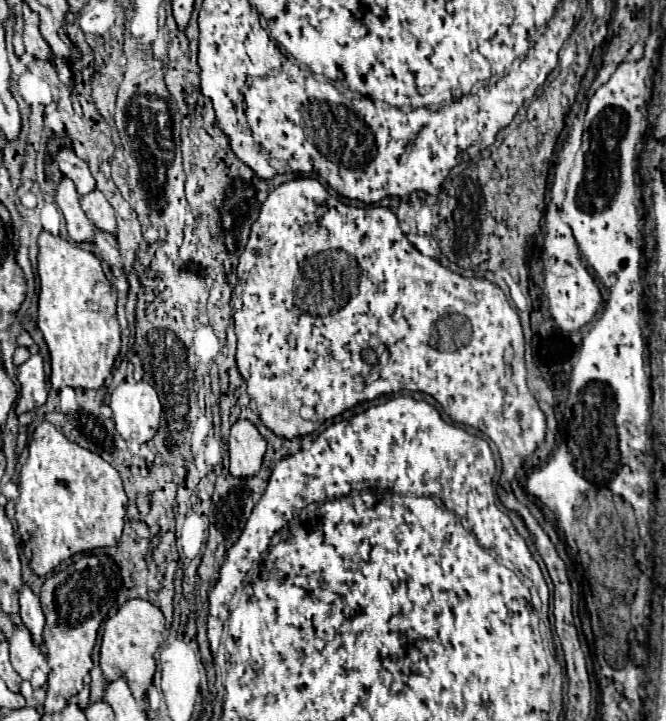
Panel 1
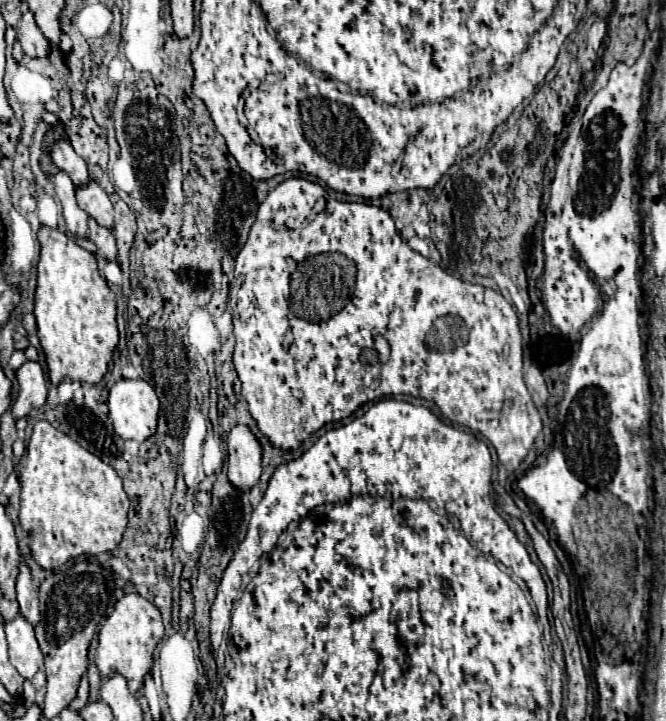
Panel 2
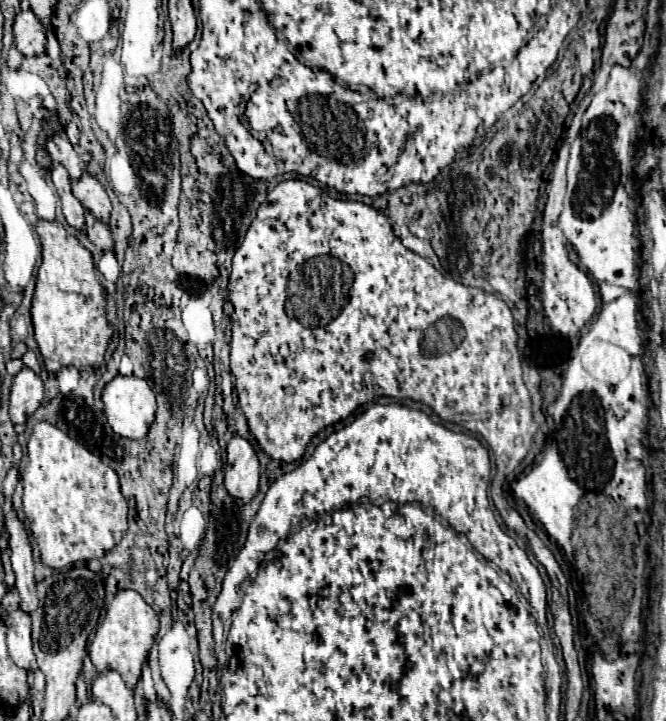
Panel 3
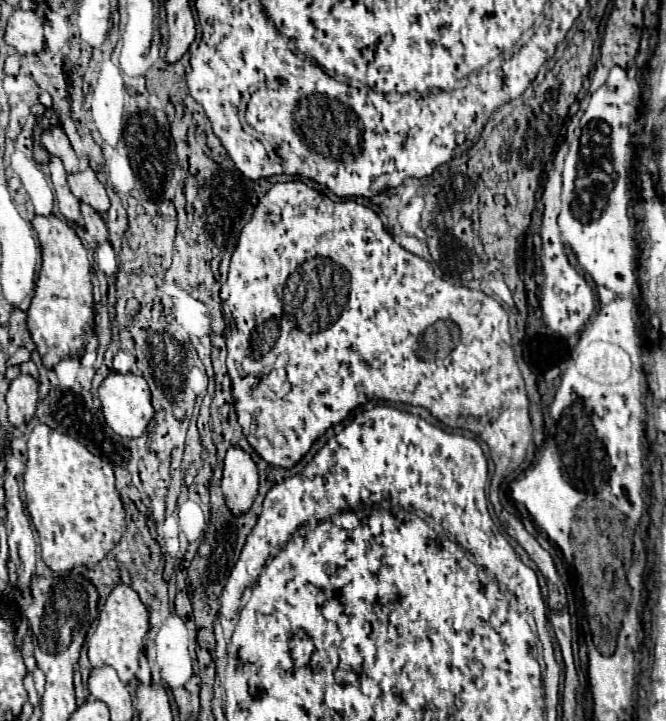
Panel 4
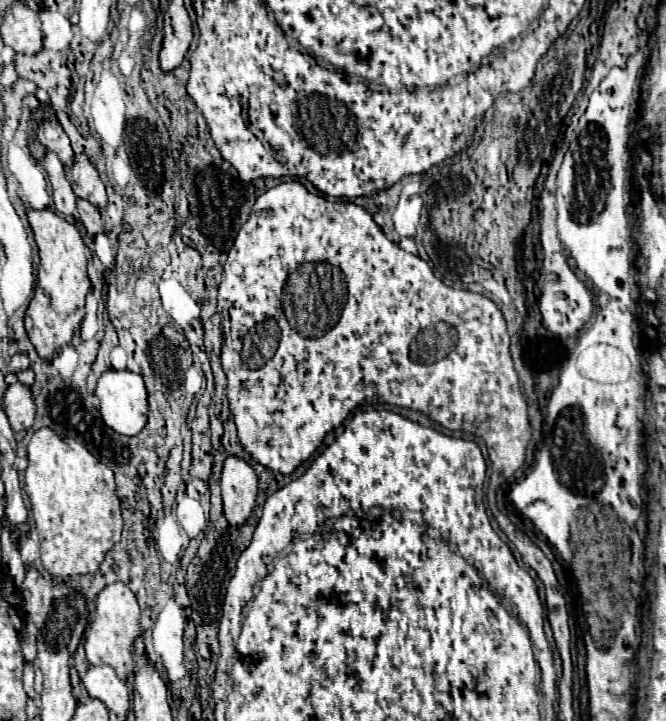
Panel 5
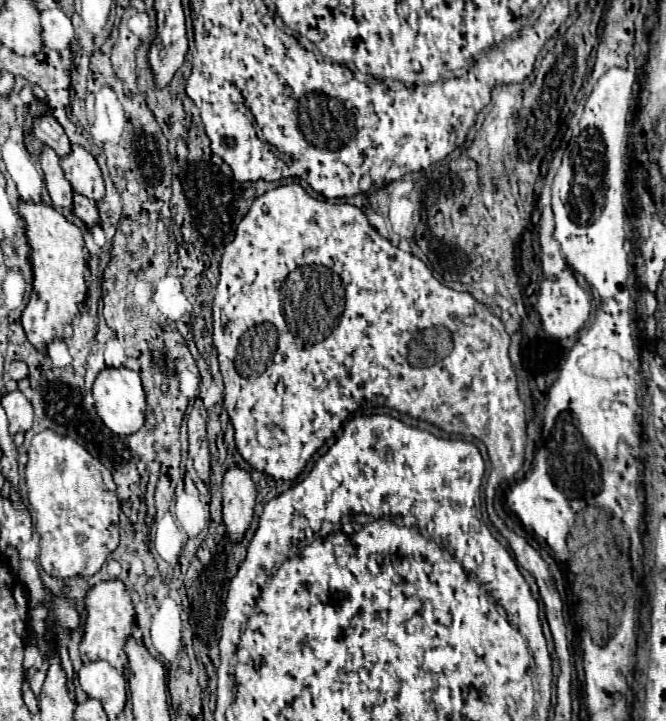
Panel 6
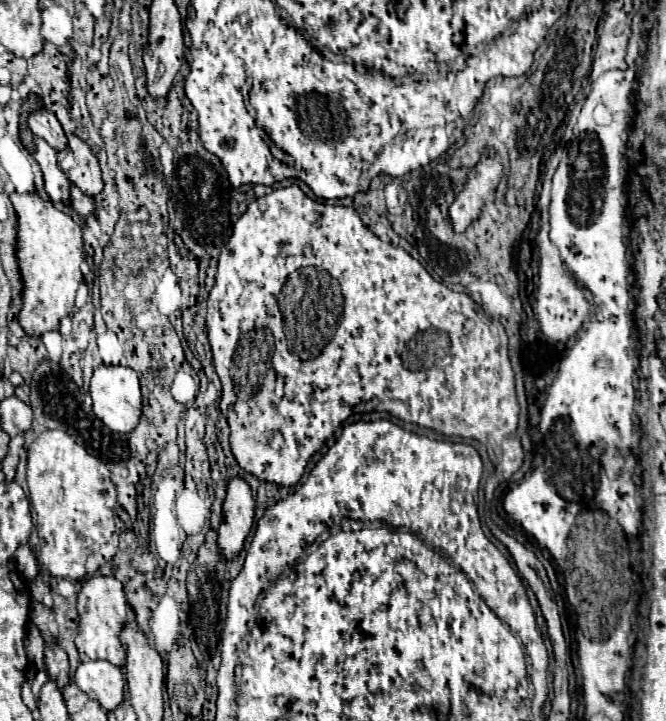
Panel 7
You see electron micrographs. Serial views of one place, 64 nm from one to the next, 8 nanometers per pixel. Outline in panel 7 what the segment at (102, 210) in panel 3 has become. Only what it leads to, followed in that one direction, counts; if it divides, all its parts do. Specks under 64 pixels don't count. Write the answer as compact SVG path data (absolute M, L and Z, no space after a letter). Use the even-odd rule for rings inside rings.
M68 136L68 148L58 152L58 166L78 186L86 196L96 196L102 192L104 182L100 176L100 166L90 146L78 136Z

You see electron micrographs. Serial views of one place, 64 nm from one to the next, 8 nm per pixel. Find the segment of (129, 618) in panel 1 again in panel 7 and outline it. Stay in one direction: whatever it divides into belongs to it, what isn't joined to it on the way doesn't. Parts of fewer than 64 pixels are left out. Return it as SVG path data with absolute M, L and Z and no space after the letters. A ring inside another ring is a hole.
M92 576L90 580L86 580L78 594L78 614L80 614L80 626L76 636L78 652L90 660L102 658L122 668L126 664L126 652L120 644L120 632L128 622L128 602L122 584L114 576Z

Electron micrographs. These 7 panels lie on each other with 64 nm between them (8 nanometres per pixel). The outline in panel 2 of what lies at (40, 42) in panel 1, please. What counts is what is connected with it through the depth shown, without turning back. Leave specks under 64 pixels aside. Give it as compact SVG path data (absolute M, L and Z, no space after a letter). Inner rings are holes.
M26 12L20 20L20 44L22 44L22 50L26 56L30 58L42 58L42 56L48 56L50 52L50 42L42 36L36 20L34 20L34 14L32 12Z

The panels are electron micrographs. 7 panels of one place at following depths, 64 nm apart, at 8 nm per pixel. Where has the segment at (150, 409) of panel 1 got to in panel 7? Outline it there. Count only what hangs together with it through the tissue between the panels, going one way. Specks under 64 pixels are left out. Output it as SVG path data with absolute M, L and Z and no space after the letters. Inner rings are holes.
M100 366L94 370L90 382L90 396L94 400L94 414L112 430L112 432L132 432L142 416L142 394L138 374L132 368L124 366Z

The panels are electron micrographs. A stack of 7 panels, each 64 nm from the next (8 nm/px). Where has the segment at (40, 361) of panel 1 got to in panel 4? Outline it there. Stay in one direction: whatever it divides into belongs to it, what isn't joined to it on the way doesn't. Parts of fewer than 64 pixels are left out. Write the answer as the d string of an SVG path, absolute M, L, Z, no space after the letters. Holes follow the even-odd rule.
M20 374L10 384L10 390L6 394L6 404L8 404L8 418L12 426L20 428L28 424L38 404L38 380L28 374Z

